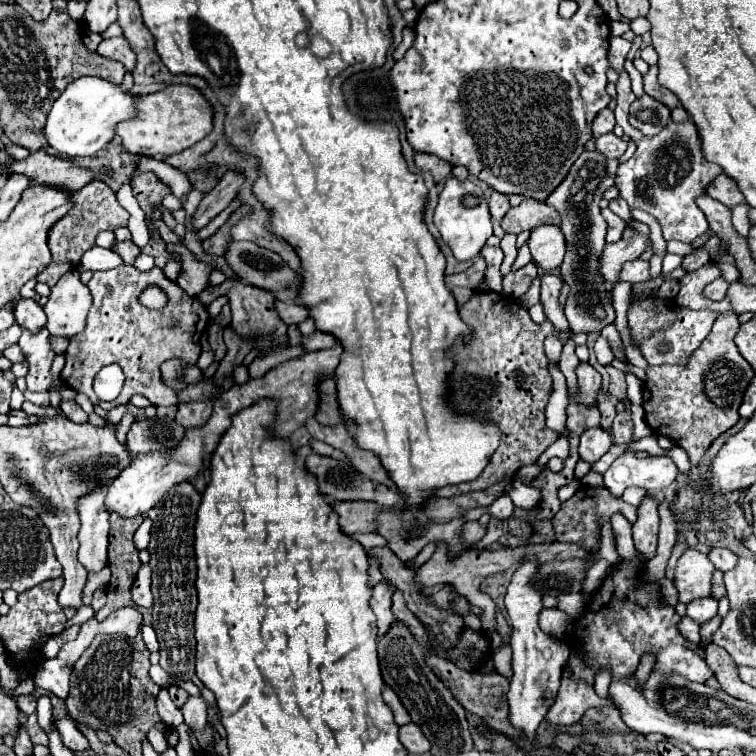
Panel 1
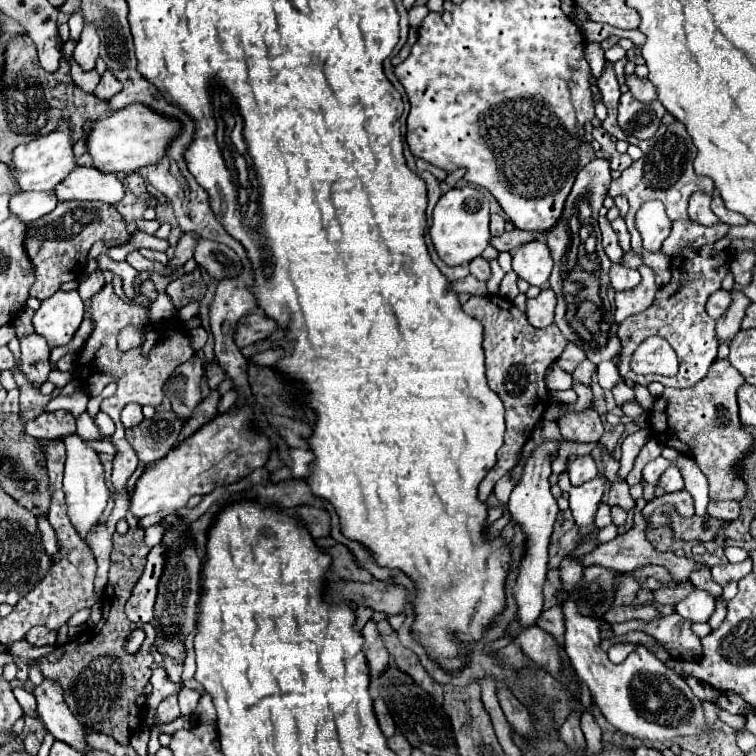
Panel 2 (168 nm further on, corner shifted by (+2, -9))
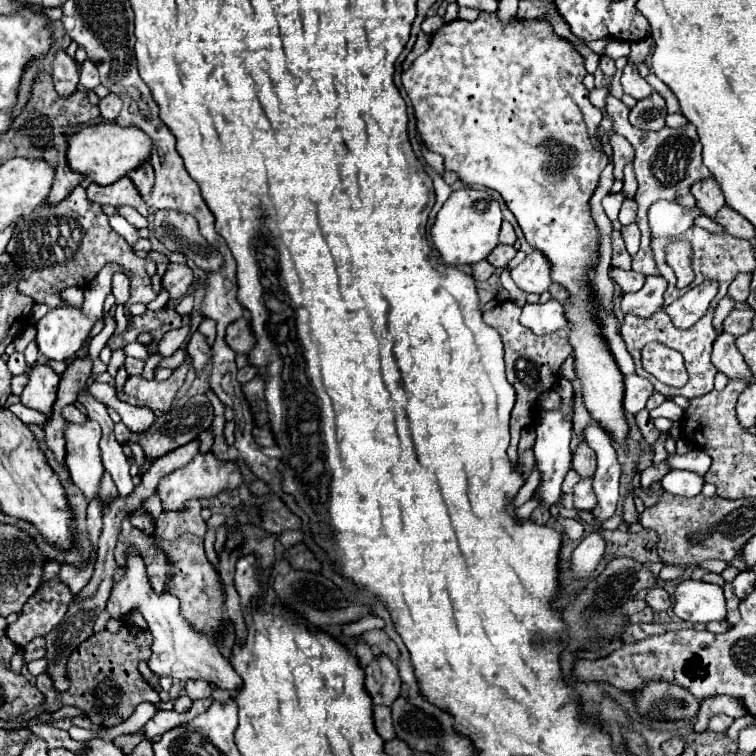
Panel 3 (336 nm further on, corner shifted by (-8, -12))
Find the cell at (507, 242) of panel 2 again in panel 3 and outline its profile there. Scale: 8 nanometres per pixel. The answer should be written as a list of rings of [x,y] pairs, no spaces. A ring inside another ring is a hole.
[[[498,244],[490,254],[488,254],[488,262],[496,268],[504,268],[512,258],[516,256],[516,248],[514,246],[506,246],[506,244]]]

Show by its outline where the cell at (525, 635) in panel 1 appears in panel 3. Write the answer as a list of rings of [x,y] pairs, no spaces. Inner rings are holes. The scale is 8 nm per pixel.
[[[564,378],[558,380],[556,392],[562,396],[562,408],[552,410],[552,412],[542,412],[540,418],[536,420],[536,444],[534,444],[534,456],[536,456],[536,468],[540,470],[540,484],[534,490],[532,500],[536,500],[540,506],[552,506],[560,500],[562,496],[562,480],[566,472],[572,468],[572,452],[570,452],[570,442],[572,442],[572,384]]]

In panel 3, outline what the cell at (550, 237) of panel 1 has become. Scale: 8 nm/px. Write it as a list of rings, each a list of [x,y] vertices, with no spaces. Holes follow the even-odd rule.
[[[534,250],[524,262],[512,268],[512,278],[524,292],[542,294],[552,284],[552,264],[540,250]]]

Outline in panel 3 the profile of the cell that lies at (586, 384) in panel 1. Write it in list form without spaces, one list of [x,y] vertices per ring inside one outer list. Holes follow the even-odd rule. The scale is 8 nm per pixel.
[[[580,442],[576,452],[574,452],[574,458],[572,458],[572,468],[582,476],[592,476],[594,470],[596,470],[596,454],[592,452],[592,448],[586,444],[586,442]]]

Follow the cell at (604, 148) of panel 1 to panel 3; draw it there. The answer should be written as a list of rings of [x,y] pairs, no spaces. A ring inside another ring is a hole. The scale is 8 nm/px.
[[[612,134],[610,136],[610,144],[612,144],[612,150],[614,150],[612,152],[614,178],[624,178],[624,166],[634,160],[634,148],[620,134]]]

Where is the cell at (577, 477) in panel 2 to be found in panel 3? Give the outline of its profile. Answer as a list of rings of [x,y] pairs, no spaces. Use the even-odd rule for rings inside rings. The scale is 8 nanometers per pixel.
[[[580,478],[580,482],[574,486],[574,506],[580,510],[592,510],[596,504],[596,496],[592,492],[592,478]]]

